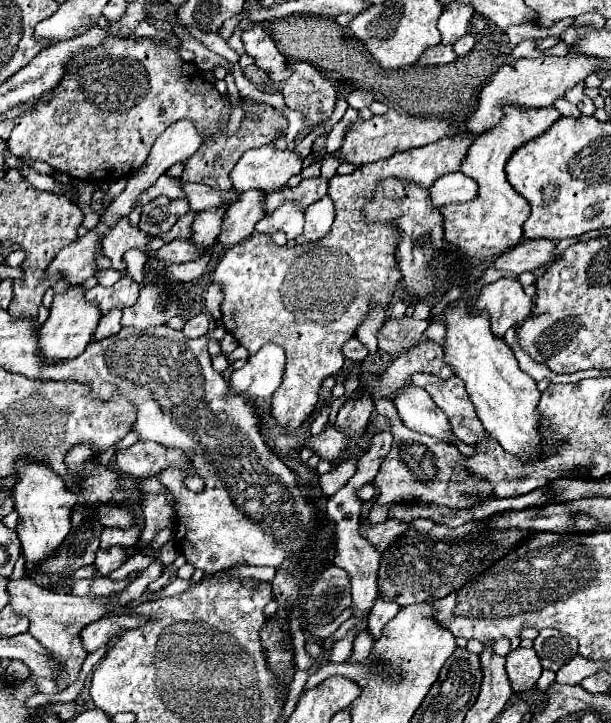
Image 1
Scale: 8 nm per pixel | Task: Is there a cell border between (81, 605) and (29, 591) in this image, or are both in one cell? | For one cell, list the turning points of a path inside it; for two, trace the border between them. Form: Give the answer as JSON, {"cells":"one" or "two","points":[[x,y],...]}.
{"cells":"one","points":[[73,600]]}

